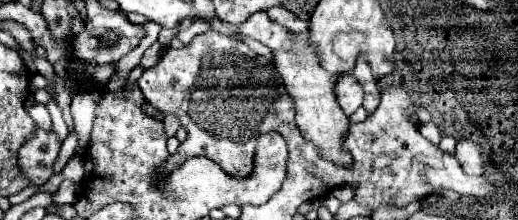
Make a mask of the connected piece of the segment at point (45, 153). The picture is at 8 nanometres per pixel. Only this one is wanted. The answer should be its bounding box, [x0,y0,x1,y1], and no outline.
[18,126,62,186]

